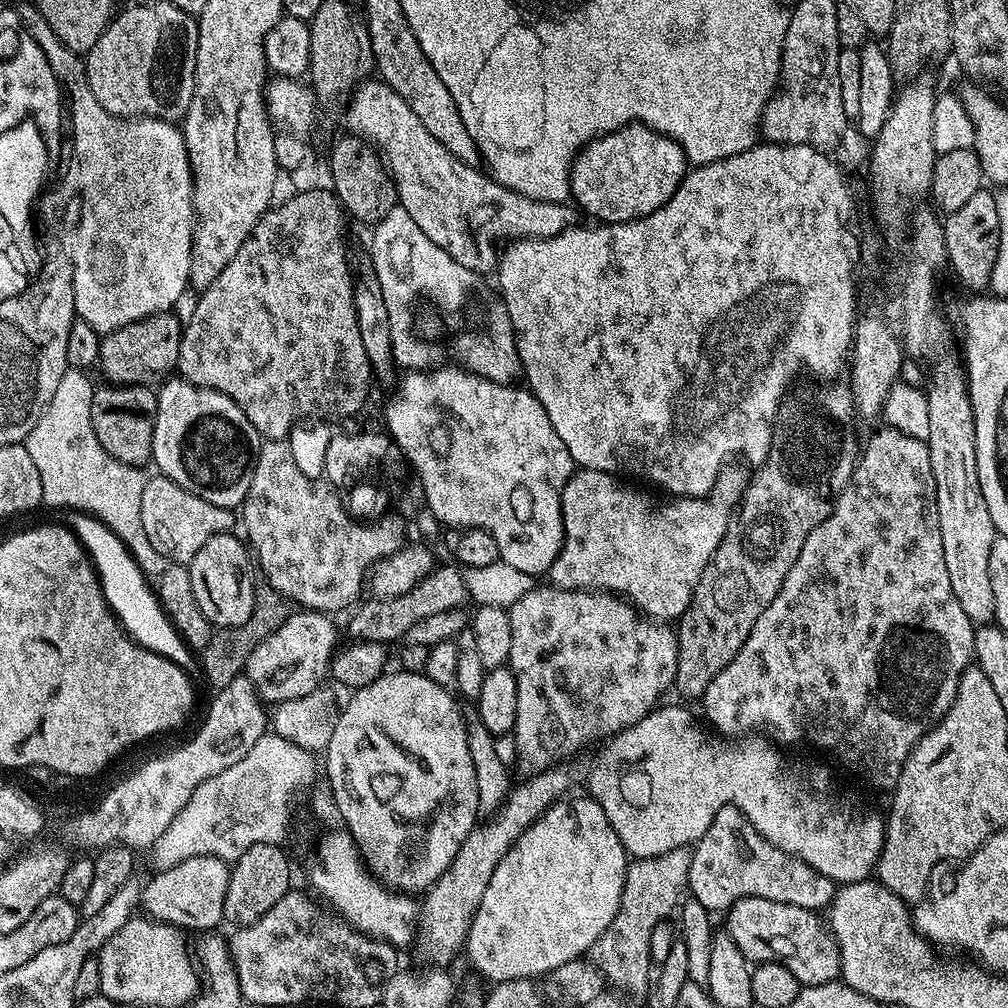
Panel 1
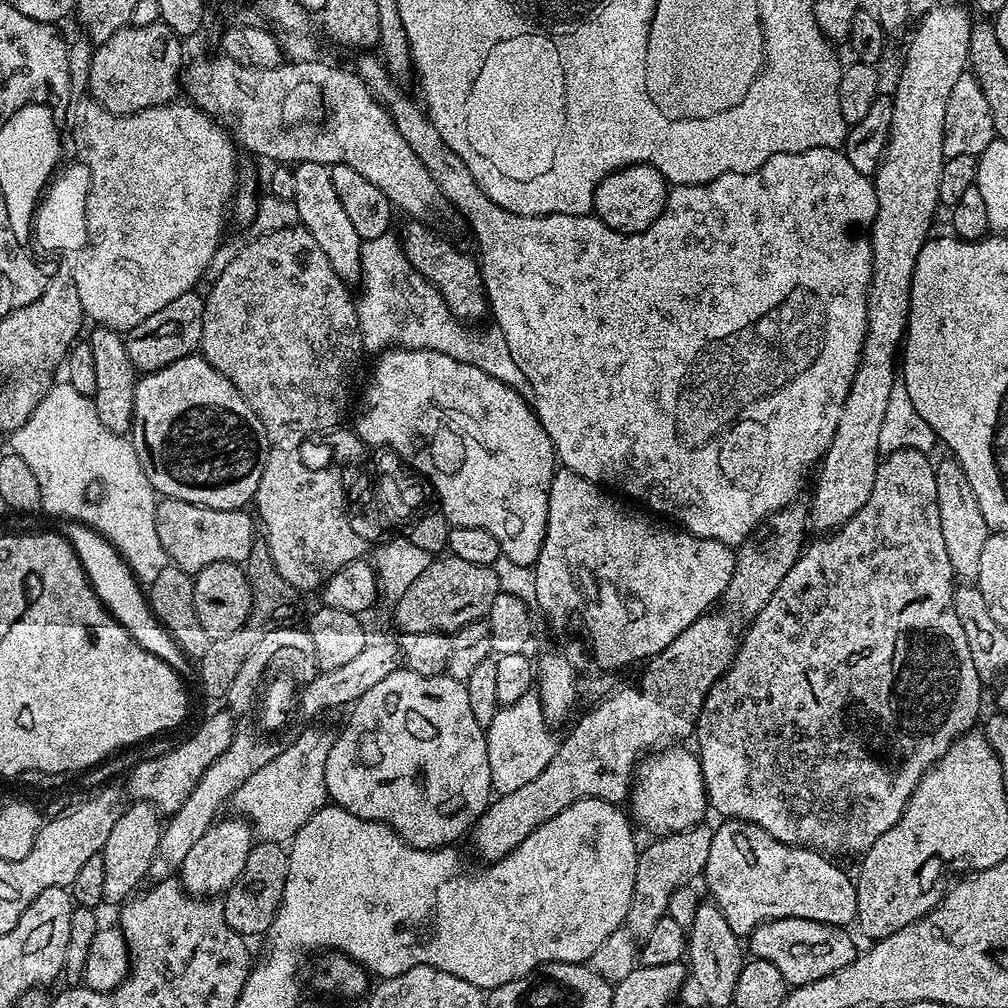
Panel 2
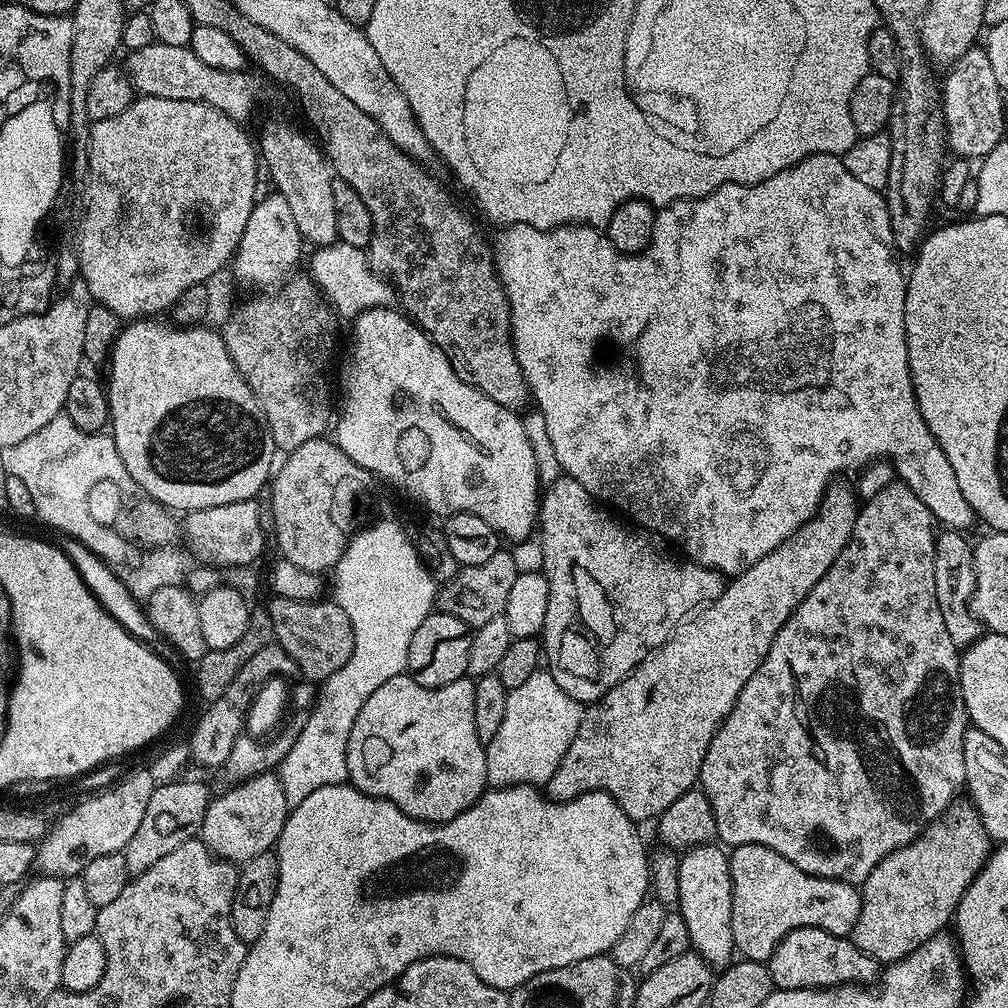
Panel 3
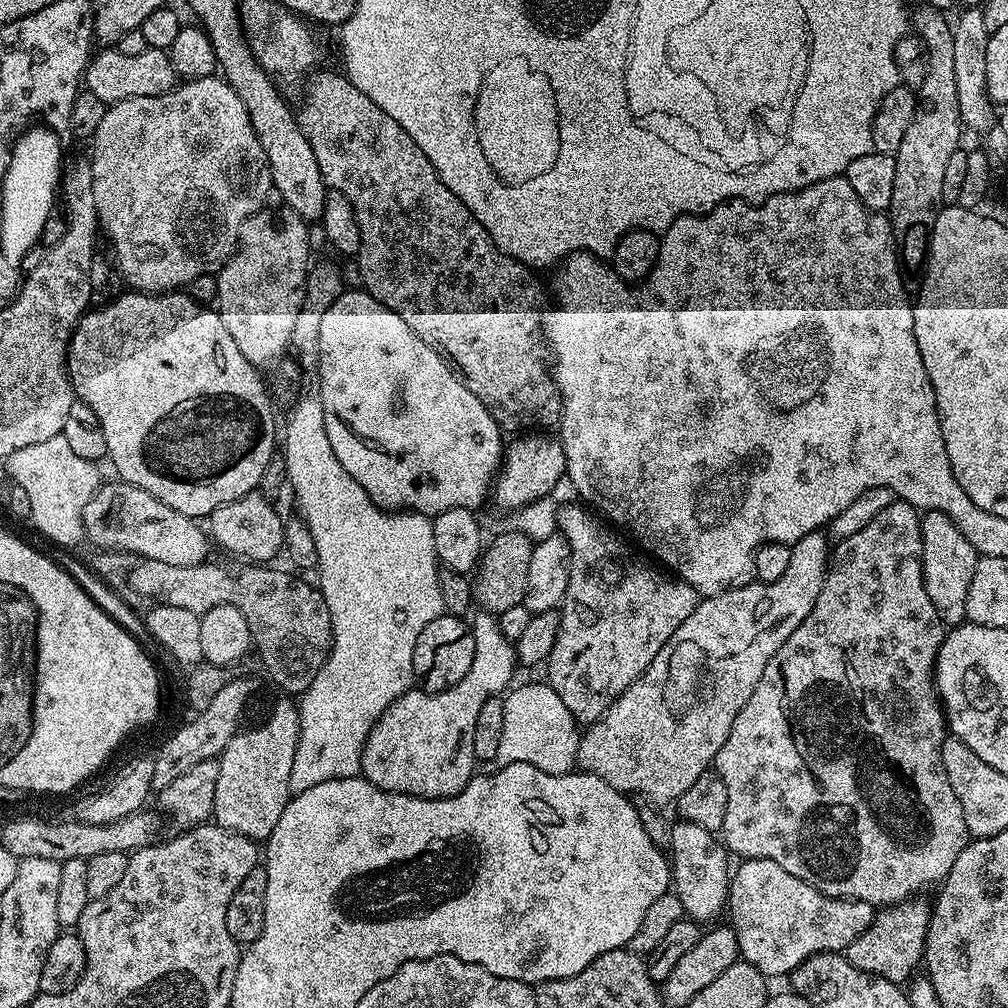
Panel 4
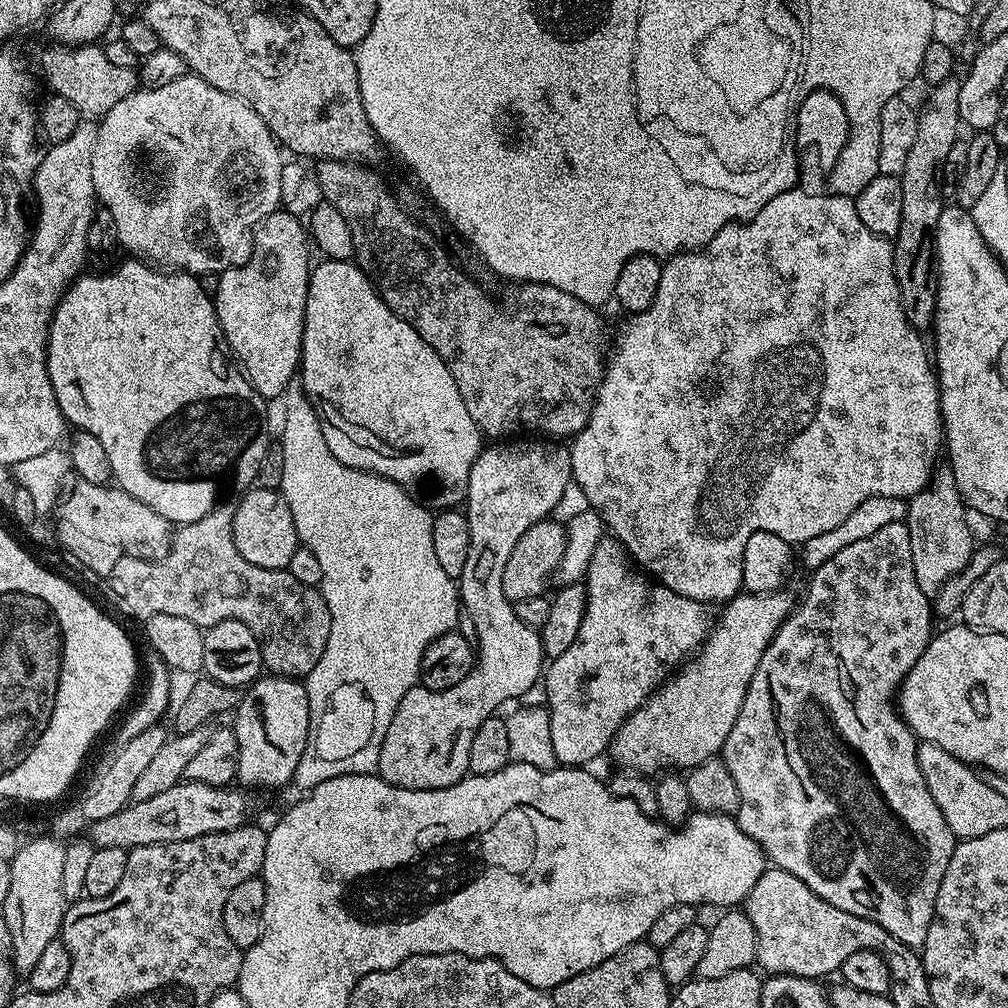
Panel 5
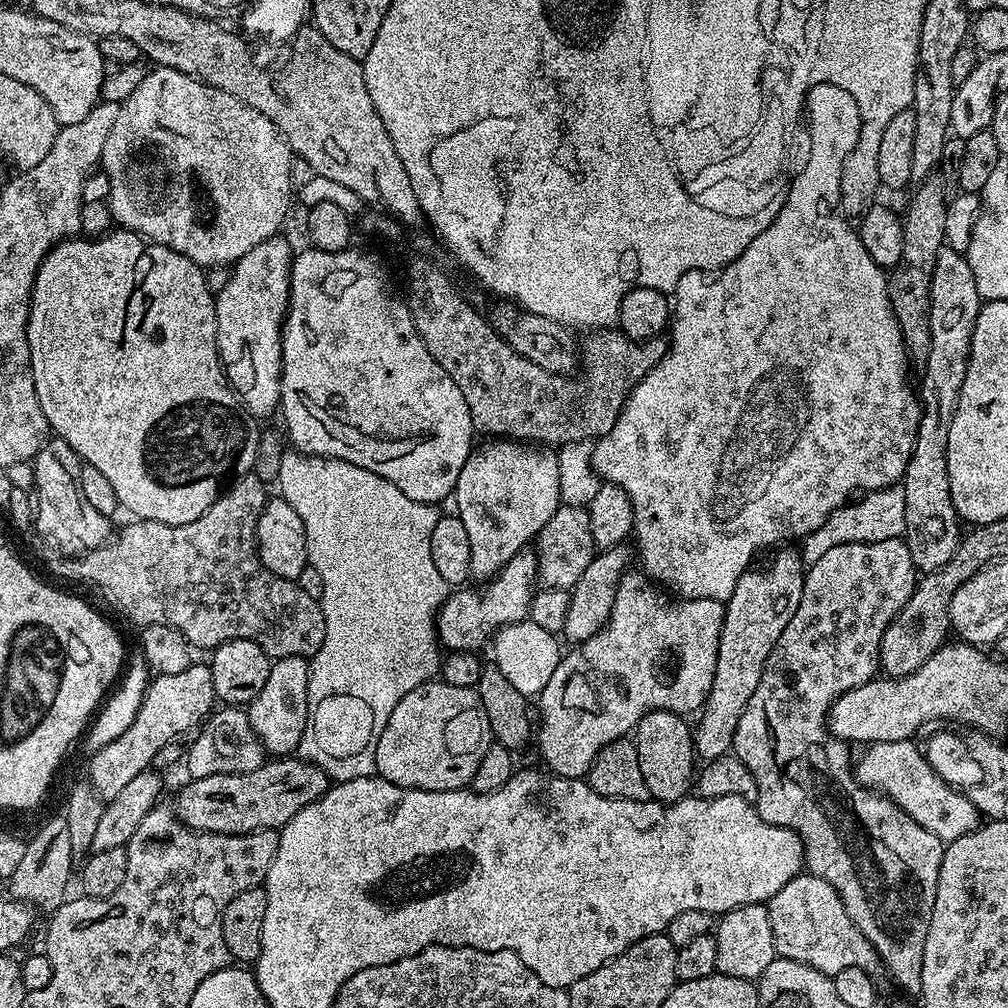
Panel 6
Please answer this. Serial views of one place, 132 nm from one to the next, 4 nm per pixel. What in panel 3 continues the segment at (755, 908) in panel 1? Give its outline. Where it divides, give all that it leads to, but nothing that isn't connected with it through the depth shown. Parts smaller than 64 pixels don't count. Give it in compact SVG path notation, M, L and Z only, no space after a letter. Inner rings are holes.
M799 928L774 950L766 962L776 988L834 988L838 984L868 986L882 971L880 961L870 958L847 936L835 936L821 928Z

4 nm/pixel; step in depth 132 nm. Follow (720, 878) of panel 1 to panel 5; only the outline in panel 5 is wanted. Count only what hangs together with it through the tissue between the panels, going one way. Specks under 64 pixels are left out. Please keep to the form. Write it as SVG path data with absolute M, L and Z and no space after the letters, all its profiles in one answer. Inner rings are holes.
M775 866L765 867L762 878L754 882L754 888L744 899L742 911L754 924L756 964L768 974L821 978L820 976L828 976L831 972L839 973L842 962L846 962L850 954L858 954L858 950L883 953L884 948L893 947L894 944L892 936L882 930L878 922L870 922L866 918L858 918L858 914L850 914L846 910L838 910L838 906L830 906L830 902L818 898L818 894L814 894L810 886L802 882L802 878L794 878L794 874Z

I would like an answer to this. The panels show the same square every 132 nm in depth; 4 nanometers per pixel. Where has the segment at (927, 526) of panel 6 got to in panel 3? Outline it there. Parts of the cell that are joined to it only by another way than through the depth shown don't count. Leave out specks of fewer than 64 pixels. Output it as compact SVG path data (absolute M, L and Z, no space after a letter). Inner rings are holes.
M944 530L937 535L934 550L934 594L938 598L938 610L942 610L942 622L946 622L946 631L950 634L954 646L958 650L969 648L982 635L980 619L972 613L972 595L976 585L976 571L974 570L974 544L967 540L965 533L960 530Z

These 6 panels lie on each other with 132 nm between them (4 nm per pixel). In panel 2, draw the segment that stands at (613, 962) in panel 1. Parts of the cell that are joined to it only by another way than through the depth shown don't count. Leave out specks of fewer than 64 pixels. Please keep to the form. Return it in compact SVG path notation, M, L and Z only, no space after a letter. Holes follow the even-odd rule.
M701 822L688 829L687 832L672 832L669 836L653 839L648 849L641 851L636 858L636 873L634 874L634 890L626 921L637 941L642 942L654 925L663 916L668 915L670 894L674 890L691 885L692 879L703 877L706 858L710 858L710 842L713 829L707 828L707 823Z

